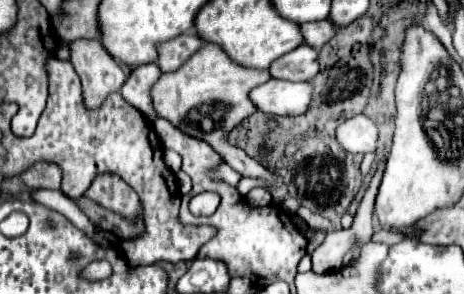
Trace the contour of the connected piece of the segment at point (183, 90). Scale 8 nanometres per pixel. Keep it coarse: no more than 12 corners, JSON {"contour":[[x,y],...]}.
{"contour":[[205,43],[151,89],[159,117],[207,141],[239,175],[283,179],[227,133],[257,111],[249,91],[269,69]]}

